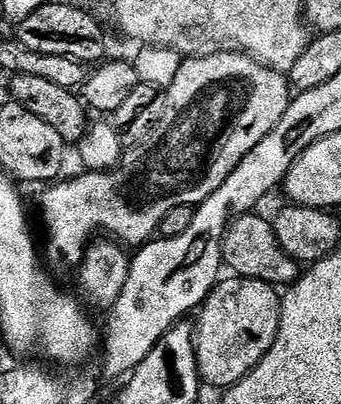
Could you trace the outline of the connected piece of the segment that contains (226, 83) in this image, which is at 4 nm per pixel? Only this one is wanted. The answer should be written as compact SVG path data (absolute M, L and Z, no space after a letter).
M216 53L206 57L190 57L182 60L174 82L171 83L169 88L164 90L164 94L165 114L157 125L156 133L150 135L141 144L126 148L121 160L112 169L85 171L82 172L82 177L73 177L70 181L61 179L46 188L49 190L41 197L41 213L45 216L45 233L49 236L49 242L46 243L45 249L43 245L43 257L46 262L49 260L53 265L80 266L81 260L85 258L85 250L89 248L91 242L98 234L104 235L106 238L112 239L125 247L130 247L129 245L140 247L157 233L159 223L163 219L163 215L167 215L167 211L171 211L175 207L183 207L184 205L196 207L203 204L212 193L219 191L219 187L223 187L223 179L227 179L227 175L231 175L231 171L235 171L235 167L249 154L251 147L255 147L255 143L259 143L259 139L267 136L277 126L279 119L283 119L283 115L287 111L291 100L291 86L286 74L277 73L274 69L261 65L254 57L249 57L245 53Z

